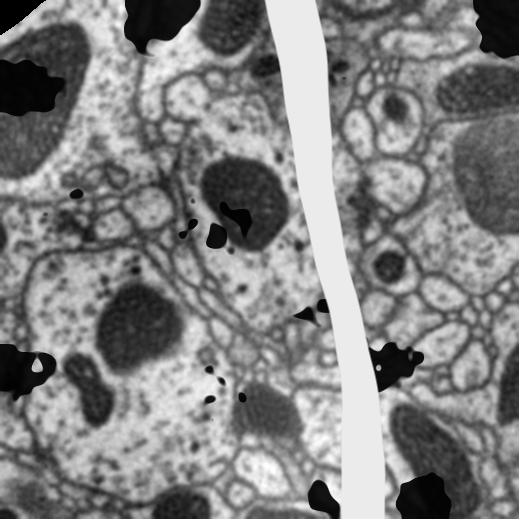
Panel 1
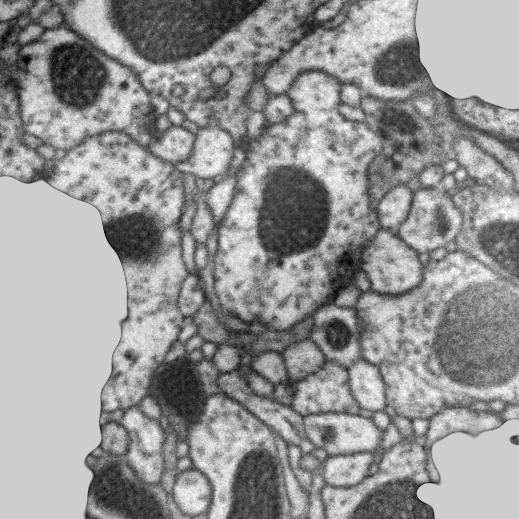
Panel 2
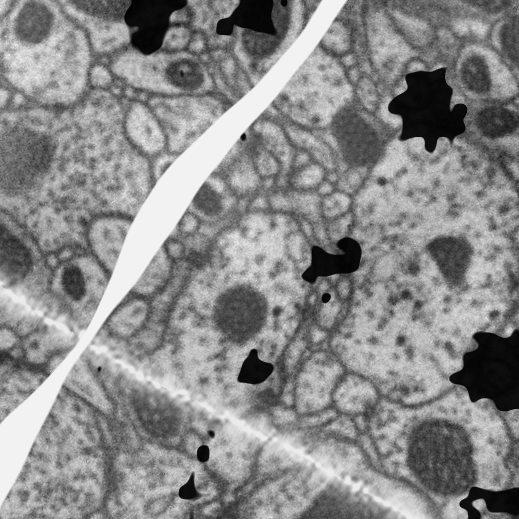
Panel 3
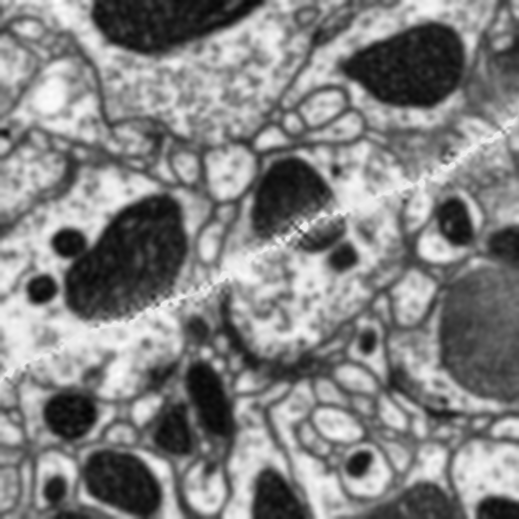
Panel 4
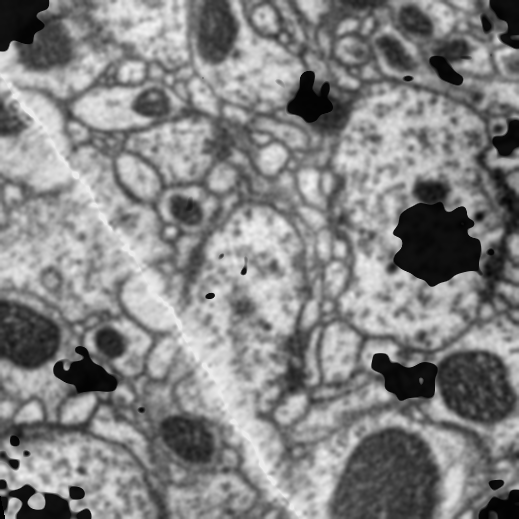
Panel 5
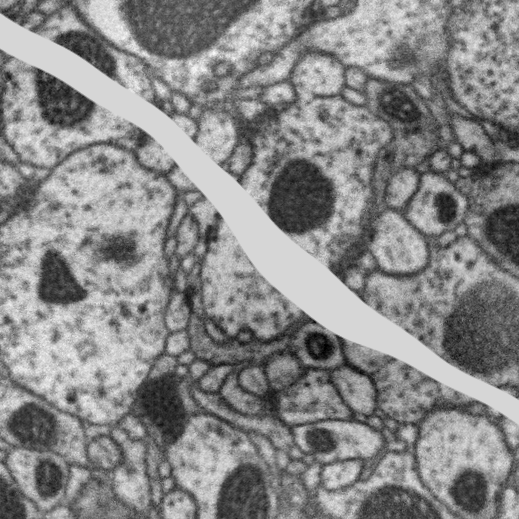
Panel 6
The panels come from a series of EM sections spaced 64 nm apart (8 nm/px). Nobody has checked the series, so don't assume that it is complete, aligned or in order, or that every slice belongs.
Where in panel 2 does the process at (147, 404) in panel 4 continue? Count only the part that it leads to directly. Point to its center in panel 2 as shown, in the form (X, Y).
(145, 456)

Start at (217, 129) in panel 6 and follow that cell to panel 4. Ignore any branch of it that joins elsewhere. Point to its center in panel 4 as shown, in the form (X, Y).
(228, 170)

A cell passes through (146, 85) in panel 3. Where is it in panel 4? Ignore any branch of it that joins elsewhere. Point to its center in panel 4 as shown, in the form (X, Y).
(339, 427)

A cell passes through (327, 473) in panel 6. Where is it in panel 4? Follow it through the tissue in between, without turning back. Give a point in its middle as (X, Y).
(366, 473)

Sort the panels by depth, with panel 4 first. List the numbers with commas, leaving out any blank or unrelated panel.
4, 1, 2, 6, 3, 5

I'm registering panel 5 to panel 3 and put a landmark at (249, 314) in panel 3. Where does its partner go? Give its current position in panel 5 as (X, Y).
(249, 303)

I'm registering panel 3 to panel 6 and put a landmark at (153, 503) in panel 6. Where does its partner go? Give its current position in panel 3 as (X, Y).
(363, 41)

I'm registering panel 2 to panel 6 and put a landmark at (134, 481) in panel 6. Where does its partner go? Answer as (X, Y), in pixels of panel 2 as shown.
(147, 463)

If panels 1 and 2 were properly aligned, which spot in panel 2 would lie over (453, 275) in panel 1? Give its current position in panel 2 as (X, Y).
(388, 383)

